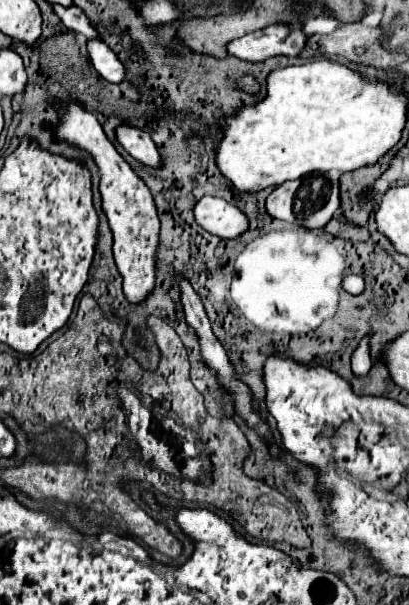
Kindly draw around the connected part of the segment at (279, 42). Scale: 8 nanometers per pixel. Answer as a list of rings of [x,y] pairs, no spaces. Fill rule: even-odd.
[[[271,25],[227,43],[227,55],[249,63],[265,61],[275,55],[295,57],[305,47],[305,41],[307,37],[299,29],[289,31],[285,25]]]

